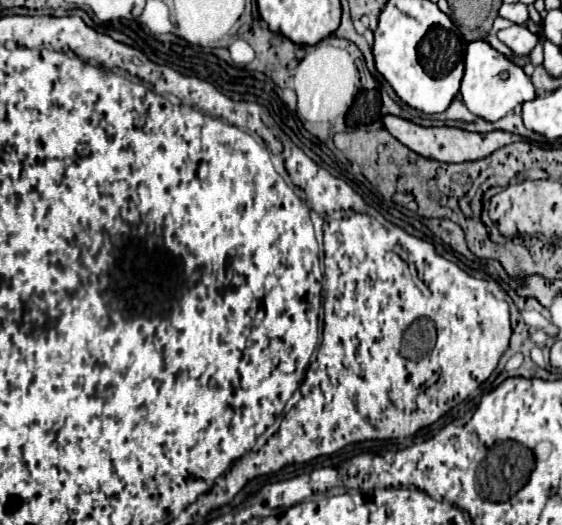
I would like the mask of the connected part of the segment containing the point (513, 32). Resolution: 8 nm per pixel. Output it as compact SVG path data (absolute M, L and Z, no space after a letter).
M512 25L508 29L502 29L498 31L498 39L508 45L514 55L522 57L522 55L530 55L530 51L536 47L538 39L536 35L532 35L526 27L520 27L520 25Z

